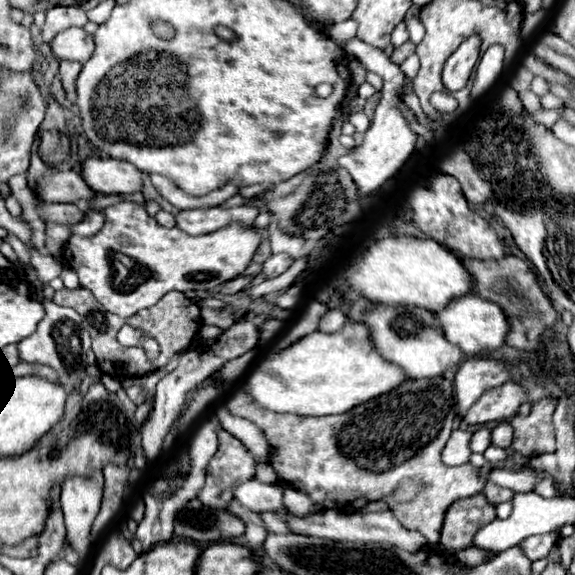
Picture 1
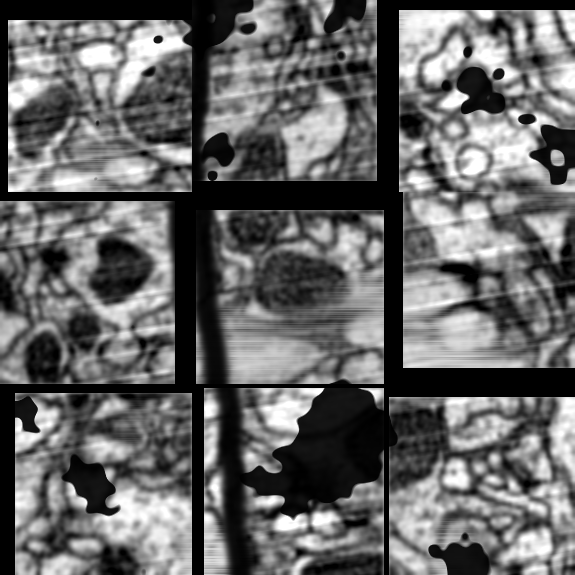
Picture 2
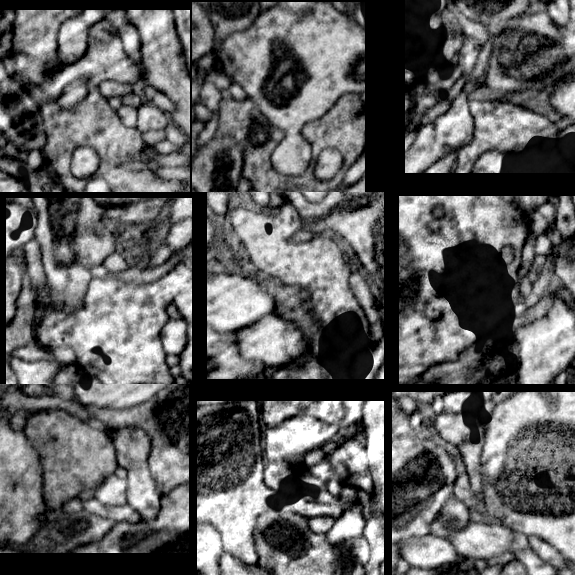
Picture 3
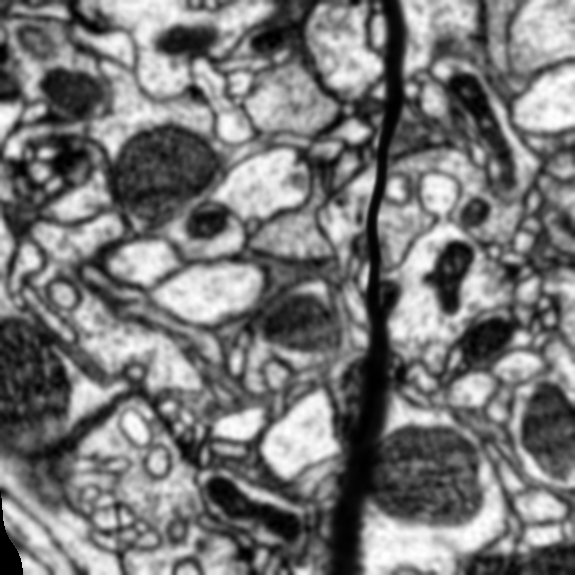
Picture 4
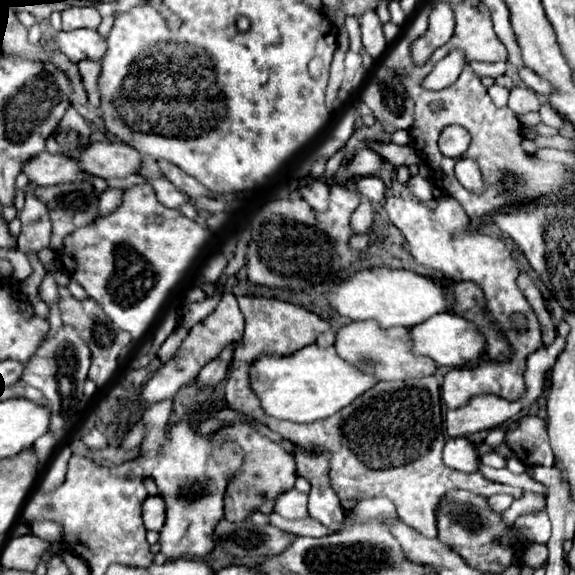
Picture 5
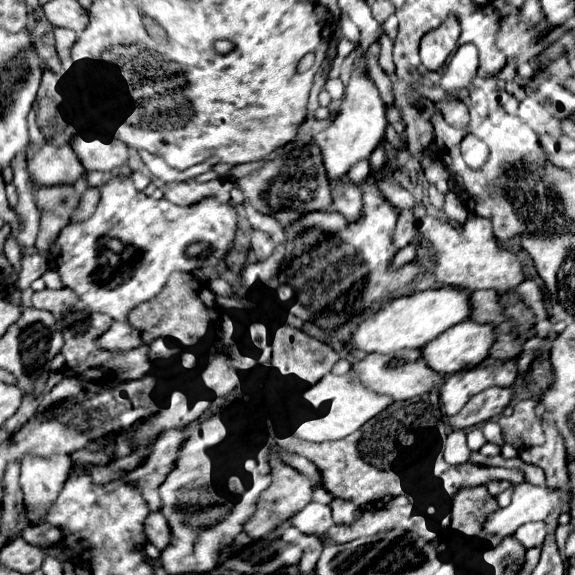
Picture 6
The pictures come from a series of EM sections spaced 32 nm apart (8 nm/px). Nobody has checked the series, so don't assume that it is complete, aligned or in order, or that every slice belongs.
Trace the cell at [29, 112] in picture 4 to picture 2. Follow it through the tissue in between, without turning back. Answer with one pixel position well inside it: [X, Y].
[499, 522]

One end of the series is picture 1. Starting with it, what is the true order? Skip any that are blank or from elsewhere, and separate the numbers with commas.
1, 6, 2, 5, 3, 4

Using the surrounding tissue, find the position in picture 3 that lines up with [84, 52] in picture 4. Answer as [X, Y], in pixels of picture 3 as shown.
[267, 572]

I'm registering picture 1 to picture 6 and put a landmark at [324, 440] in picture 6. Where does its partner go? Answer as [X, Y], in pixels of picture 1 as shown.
[288, 414]

